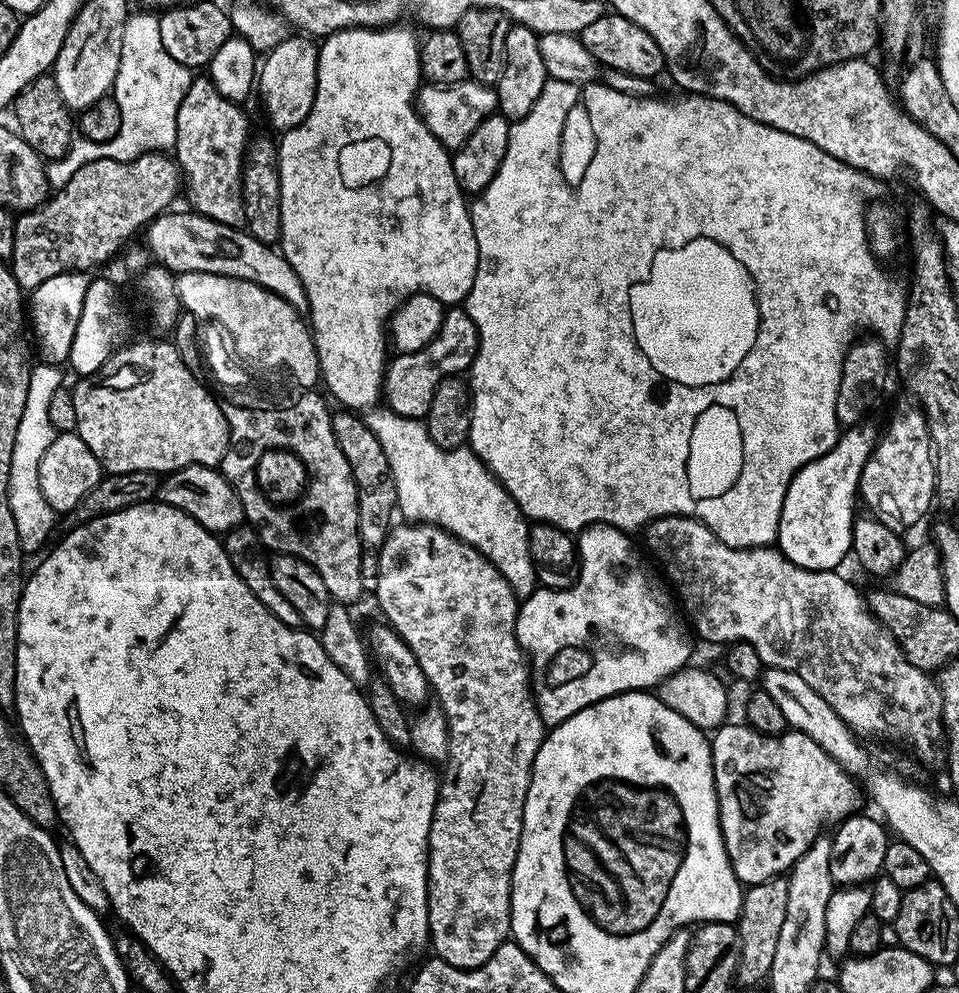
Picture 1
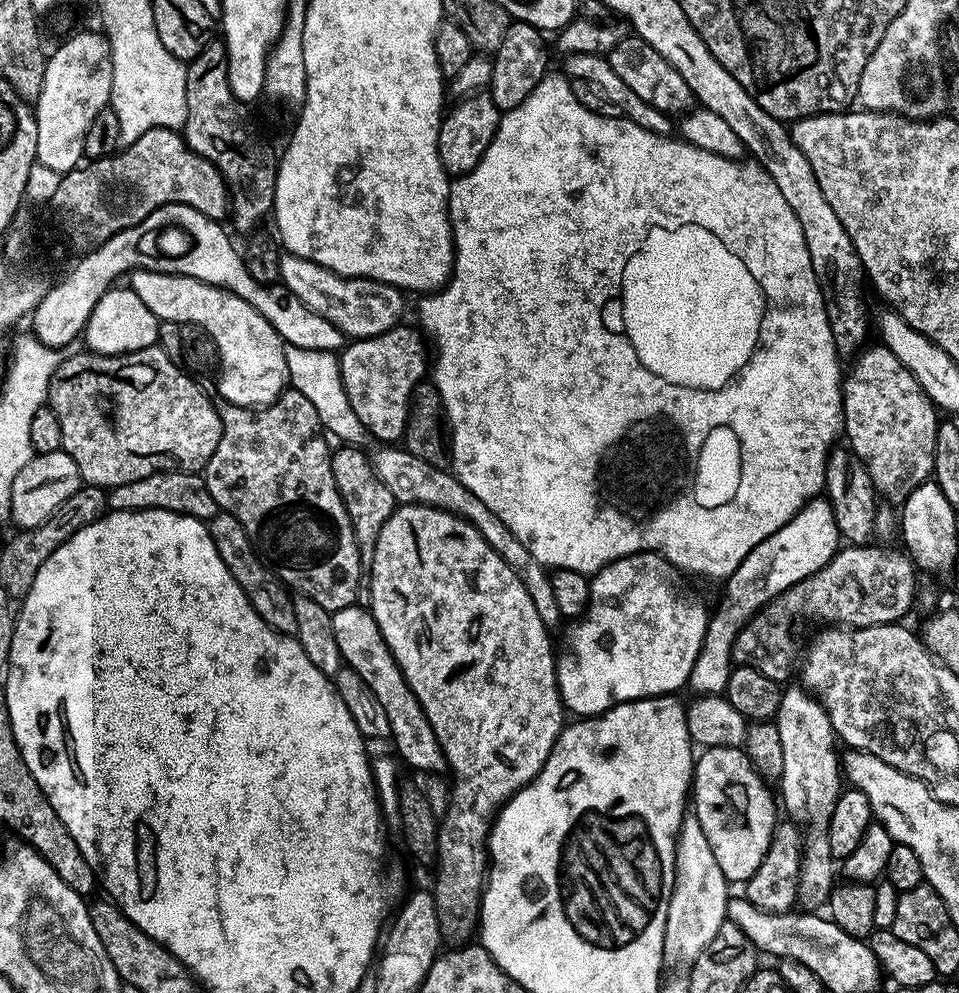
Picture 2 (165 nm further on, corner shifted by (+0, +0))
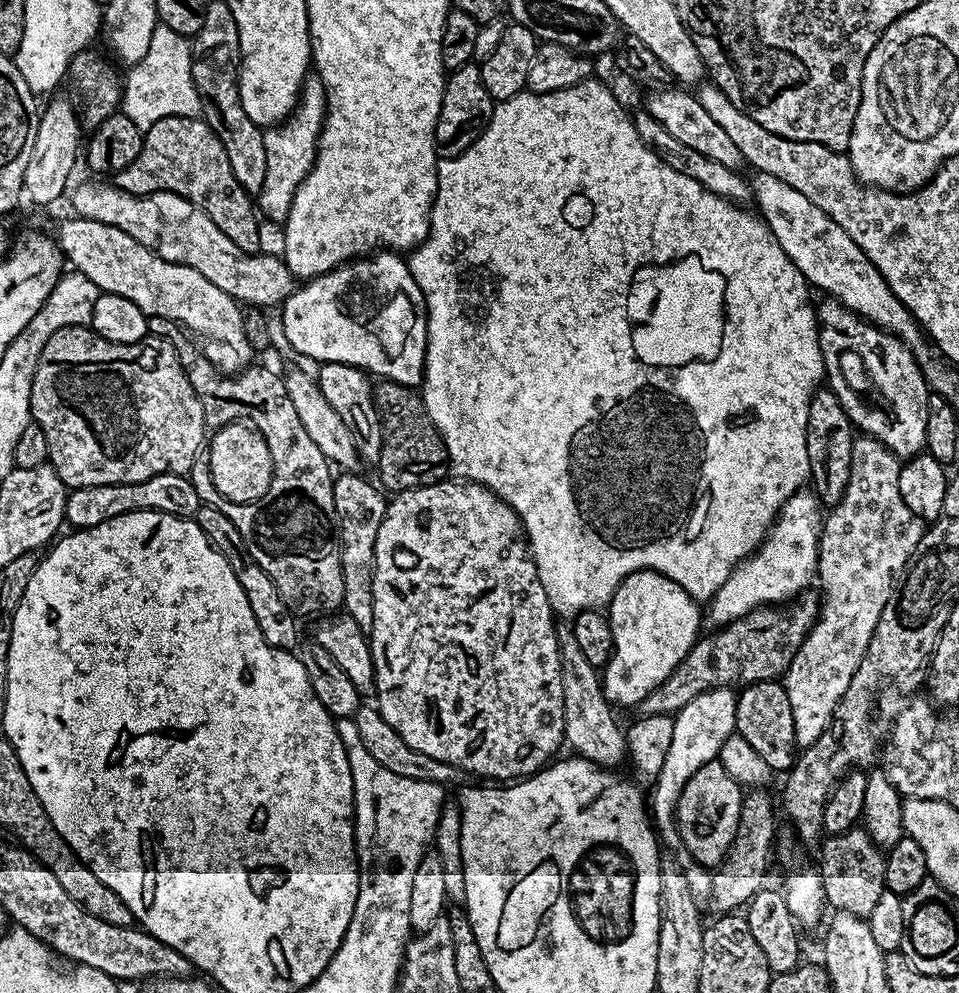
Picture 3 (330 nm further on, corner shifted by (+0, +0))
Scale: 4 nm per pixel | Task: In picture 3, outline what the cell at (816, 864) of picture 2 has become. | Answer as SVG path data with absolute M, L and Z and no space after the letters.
M857 435L852 442L850 482L842 498L829 511L832 513L823 517L818 565L818 584L820 580L821 586L824 587L820 615L782 677L784 689L790 698L790 710L794 714L796 742L801 749L809 748L827 732L834 710L842 694L846 694L846 686L850 686L850 678L854 678L854 670L858 670L870 646L874 626L878 626L882 610L889 600L893 599L898 577L907 569L916 553L918 542L924 537L925 521L908 509L900 493L898 478L901 467L901 457L882 446L882 442L878 442L872 436Z

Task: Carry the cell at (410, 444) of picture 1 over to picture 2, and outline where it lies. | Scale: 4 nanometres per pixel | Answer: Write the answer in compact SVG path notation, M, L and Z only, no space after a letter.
M291 346L285 347L284 353L286 354L286 366L291 387L306 394L306 399L314 402L314 410L318 410L321 425L333 437L335 437L334 435L341 436L344 439L341 441L352 446L359 445L360 439L365 439L366 433L362 422L358 422L358 414L354 414L354 410L346 398L346 390L340 381L340 361L337 353Z

